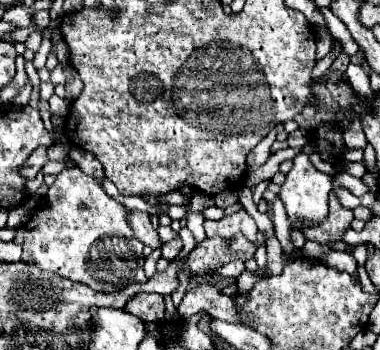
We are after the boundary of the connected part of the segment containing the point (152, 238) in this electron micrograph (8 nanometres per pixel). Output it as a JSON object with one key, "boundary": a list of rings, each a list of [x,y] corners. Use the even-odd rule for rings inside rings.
{"boundary":[[[128,210],[128,224],[134,232],[134,236],[150,246],[150,248],[158,248],[162,246],[160,238],[158,238],[158,232],[152,228],[152,222],[150,222],[150,216],[146,212],[140,212],[140,210]]]}

